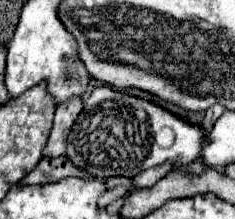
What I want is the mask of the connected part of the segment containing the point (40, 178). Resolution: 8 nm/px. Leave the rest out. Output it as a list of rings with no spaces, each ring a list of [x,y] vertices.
[[[66,156],[42,158],[38,162],[38,166],[20,180],[20,184],[50,184],[50,182],[58,182],[58,180],[64,180],[64,178],[70,178],[70,176],[90,178],[80,168],[72,166],[72,162],[68,162]]]

